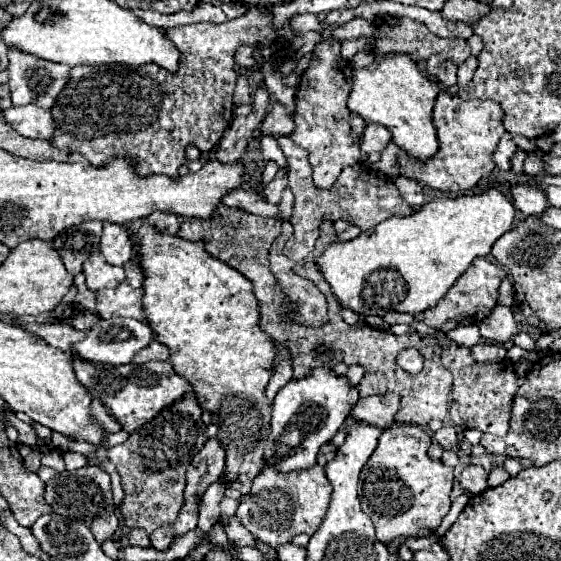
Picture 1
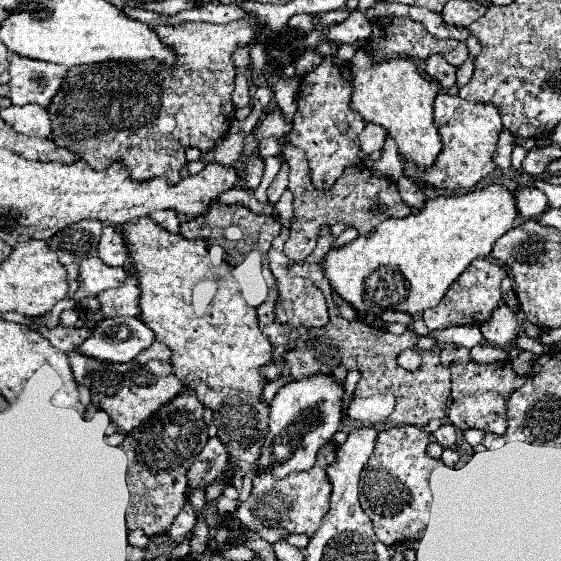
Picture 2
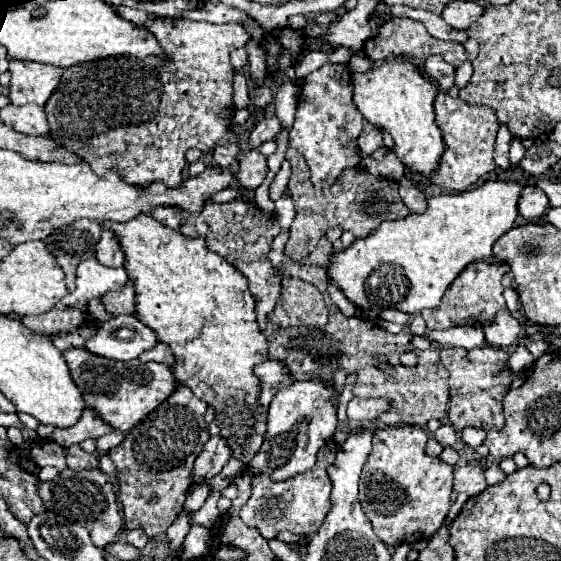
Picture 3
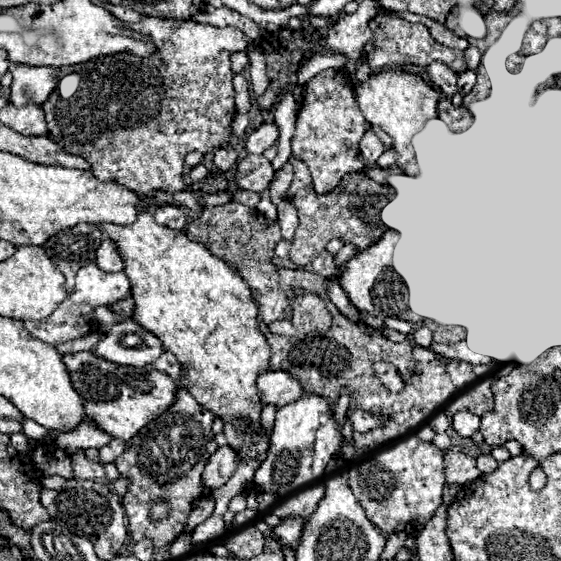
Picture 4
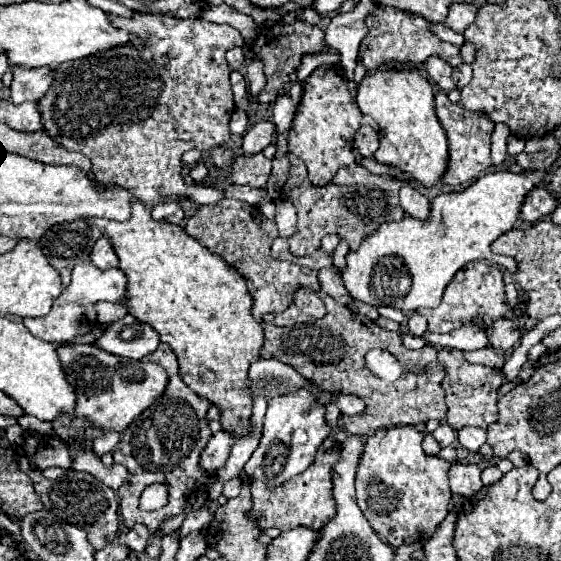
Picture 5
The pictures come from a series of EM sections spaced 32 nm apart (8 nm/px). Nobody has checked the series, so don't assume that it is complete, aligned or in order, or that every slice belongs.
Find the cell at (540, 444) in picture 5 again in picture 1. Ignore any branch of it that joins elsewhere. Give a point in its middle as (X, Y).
(558, 414)

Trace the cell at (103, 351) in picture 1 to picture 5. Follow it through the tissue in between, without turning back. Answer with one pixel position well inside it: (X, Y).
(129, 337)

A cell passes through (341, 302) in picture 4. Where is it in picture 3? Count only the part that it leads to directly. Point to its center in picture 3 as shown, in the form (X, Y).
(347, 307)

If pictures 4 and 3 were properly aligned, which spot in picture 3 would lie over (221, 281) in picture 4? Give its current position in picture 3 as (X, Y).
(218, 275)

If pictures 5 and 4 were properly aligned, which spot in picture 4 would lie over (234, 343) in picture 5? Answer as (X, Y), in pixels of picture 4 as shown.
(239, 354)

